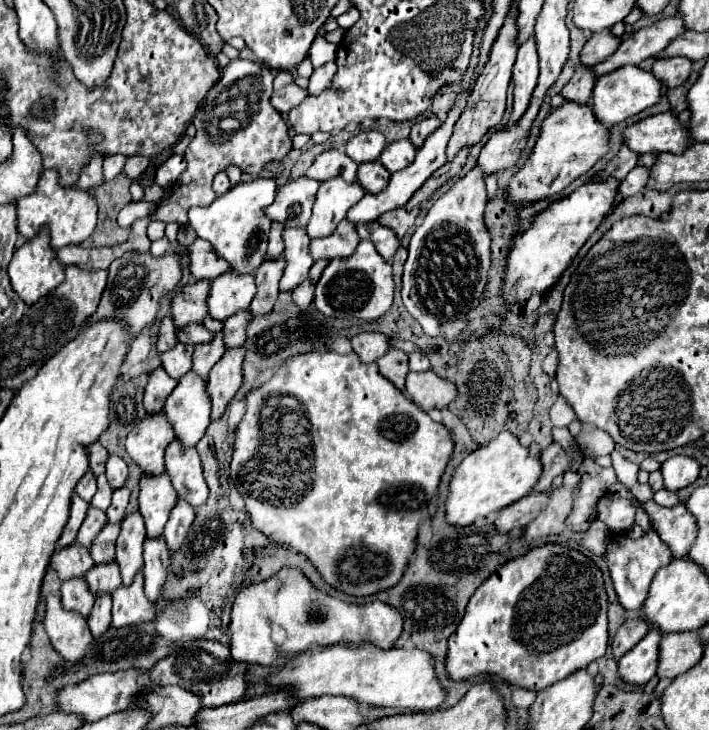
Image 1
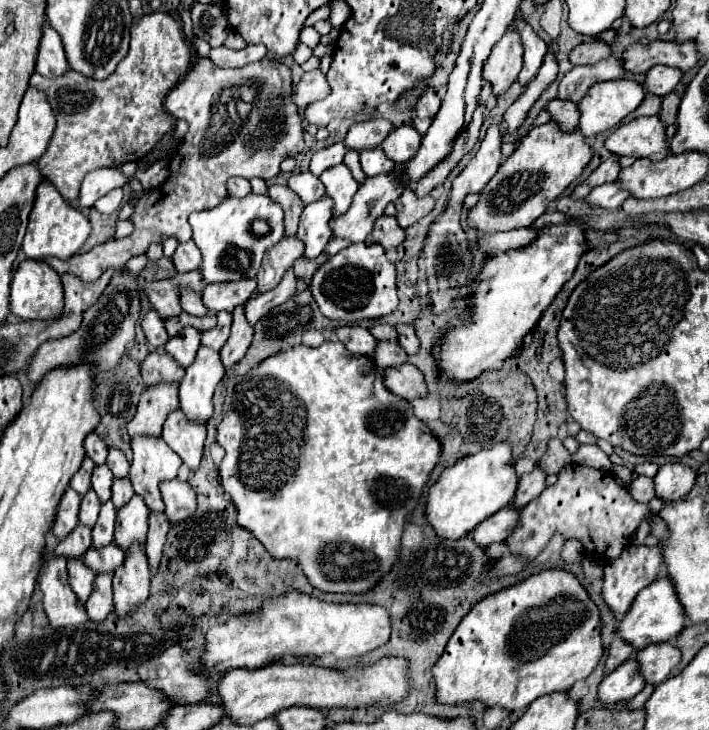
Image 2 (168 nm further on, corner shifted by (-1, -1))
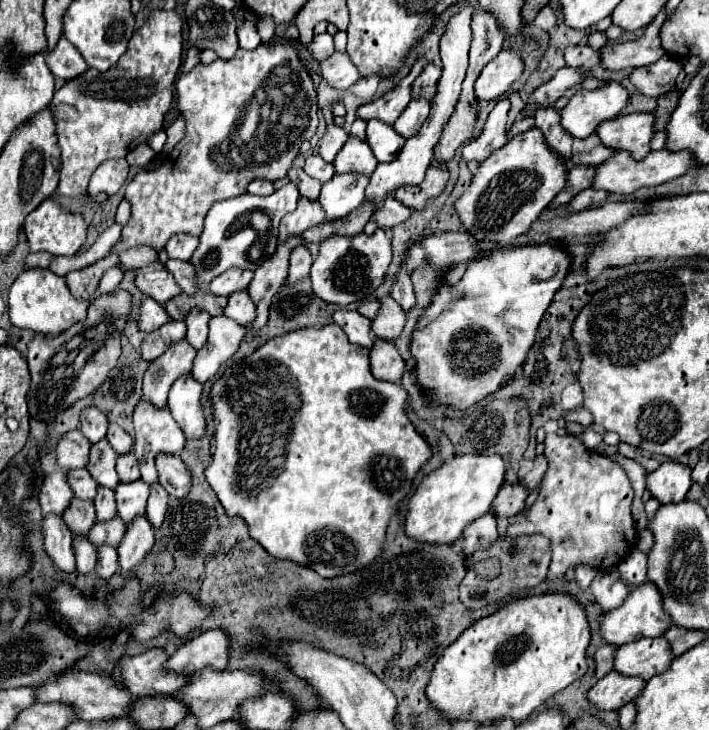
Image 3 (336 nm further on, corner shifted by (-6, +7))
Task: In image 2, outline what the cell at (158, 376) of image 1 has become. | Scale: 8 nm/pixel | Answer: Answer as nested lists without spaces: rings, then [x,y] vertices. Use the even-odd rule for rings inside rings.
[[[157,349],[147,355],[147,359],[141,365],[141,375],[147,387],[153,387],[163,381],[179,383],[181,377],[185,377],[185,369],[179,367],[163,349]]]

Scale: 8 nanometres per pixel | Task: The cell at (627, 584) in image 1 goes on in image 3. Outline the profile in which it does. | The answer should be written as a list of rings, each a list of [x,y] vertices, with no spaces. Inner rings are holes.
[[[608,569],[608,571],[596,573],[594,581],[590,583],[590,591],[594,595],[594,601],[604,611],[610,611],[610,609],[616,609],[618,605],[622,605],[622,601],[630,593],[630,587],[620,581],[616,569]]]

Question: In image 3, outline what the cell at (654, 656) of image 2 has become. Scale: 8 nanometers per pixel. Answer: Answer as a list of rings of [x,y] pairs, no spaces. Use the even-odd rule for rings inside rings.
[[[664,637],[638,639],[616,649],[614,669],[620,675],[640,677],[648,681],[650,677],[666,671],[672,657],[674,655],[670,653],[670,645]]]

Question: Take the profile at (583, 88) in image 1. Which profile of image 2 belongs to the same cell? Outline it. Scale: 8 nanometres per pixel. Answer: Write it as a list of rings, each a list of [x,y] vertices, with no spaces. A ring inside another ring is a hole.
[[[553,99],[547,105],[547,111],[551,113],[551,119],[557,121],[565,131],[575,129],[581,113],[577,113],[577,103],[575,101],[559,101]]]

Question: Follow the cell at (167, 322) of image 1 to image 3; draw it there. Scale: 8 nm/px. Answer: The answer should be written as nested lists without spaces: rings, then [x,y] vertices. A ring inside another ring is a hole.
[[[144,297],[142,299],[142,303],[140,303],[140,315],[138,315],[138,321],[136,321],[140,333],[148,335],[148,333],[160,329],[168,319],[170,317],[168,317],[166,309],[160,303],[156,303],[152,297]]]

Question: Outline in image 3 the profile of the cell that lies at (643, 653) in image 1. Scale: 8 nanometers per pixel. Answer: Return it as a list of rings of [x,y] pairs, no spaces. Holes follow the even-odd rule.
[[[610,671],[588,691],[588,701],[602,711],[618,711],[622,705],[634,701],[642,687],[644,681],[638,677],[624,677]]]

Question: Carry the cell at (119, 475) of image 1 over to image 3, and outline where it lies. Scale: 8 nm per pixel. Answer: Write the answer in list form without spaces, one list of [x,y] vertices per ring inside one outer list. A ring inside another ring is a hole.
[[[110,423],[108,425],[108,441],[110,441],[110,445],[114,447],[114,451],[120,455],[120,453],[128,453],[128,451],[132,451],[132,445],[134,445],[134,439],[120,427],[120,425],[114,425],[114,423]]]

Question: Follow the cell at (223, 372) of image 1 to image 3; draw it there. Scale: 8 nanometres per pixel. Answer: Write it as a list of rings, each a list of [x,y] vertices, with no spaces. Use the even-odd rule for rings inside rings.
[[[288,237],[288,241],[280,243],[276,253],[260,269],[254,271],[254,279],[248,287],[248,291],[250,291],[250,297],[256,301],[258,315],[250,327],[260,329],[262,325],[266,325],[272,297],[278,293],[278,289],[286,281],[286,273],[288,273],[288,265],[290,265],[290,261],[288,261],[290,253],[292,253],[292,249],[296,249],[302,243],[304,243],[302,237]]]

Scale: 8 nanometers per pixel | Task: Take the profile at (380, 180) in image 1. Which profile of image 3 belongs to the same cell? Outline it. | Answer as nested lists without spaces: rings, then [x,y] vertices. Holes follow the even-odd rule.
[[[384,121],[368,123],[366,141],[372,147],[372,151],[380,163],[394,161],[394,157],[398,157],[402,145],[406,143],[406,139],[400,133],[396,133],[396,129],[392,125],[386,125]]]

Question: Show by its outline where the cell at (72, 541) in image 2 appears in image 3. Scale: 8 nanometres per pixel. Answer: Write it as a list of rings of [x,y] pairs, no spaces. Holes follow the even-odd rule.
[[[72,499],[70,505],[66,507],[66,513],[62,513],[62,519],[70,527],[72,533],[76,535],[86,535],[92,525],[96,523],[96,513],[94,513],[94,503],[92,501],[78,501]]]

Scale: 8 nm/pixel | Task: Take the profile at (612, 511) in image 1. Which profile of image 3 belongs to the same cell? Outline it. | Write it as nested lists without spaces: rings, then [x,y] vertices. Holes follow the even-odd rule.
[[[546,435],[544,455],[548,469],[542,477],[538,497],[528,511],[508,519],[506,535],[544,535],[550,541],[550,579],[562,577],[570,567],[590,565],[594,569],[616,567],[634,547],[636,529],[630,515],[634,489],[626,471],[600,453],[582,449],[572,435]]]

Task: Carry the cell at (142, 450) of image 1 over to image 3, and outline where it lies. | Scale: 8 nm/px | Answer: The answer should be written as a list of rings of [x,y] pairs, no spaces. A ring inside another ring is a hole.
[[[178,341],[162,353],[162,357],[154,359],[144,373],[144,397],[152,401],[156,407],[166,407],[166,397],[172,383],[180,377],[190,373],[192,361],[196,357],[196,349],[186,341]]]

